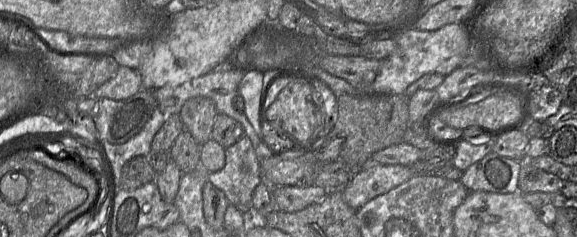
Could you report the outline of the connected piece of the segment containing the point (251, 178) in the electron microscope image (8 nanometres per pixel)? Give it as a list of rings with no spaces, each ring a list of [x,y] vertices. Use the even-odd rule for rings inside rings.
[[[246,135],[225,149],[225,166],[220,171],[208,173],[207,181],[221,190],[229,203],[234,205],[242,213],[249,212],[253,209],[252,196],[254,190],[264,181],[260,168],[260,158],[252,142]]]

